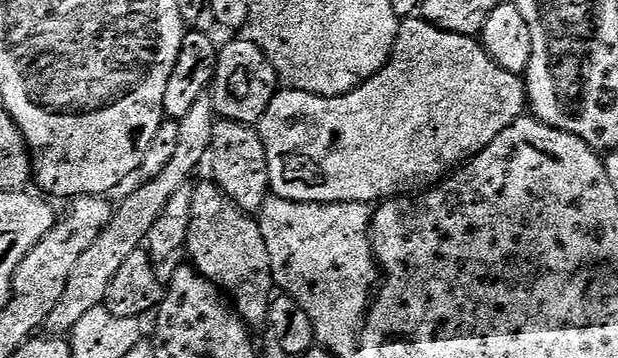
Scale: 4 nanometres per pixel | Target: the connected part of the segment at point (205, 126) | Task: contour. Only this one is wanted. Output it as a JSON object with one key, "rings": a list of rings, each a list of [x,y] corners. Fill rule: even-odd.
{"rings":[[[203,95],[198,98],[198,102],[192,107],[192,111],[184,118],[178,121],[178,134],[176,135],[176,152],[172,155],[172,159],[168,162],[168,167],[164,167],[164,171],[160,171],[160,175],[143,180],[139,189],[134,189],[122,202],[117,202],[114,217],[106,226],[104,231],[92,243],[92,247],[88,247],[88,251],[84,251],[84,255],[80,255],[80,259],[76,263],[76,267],[71,271],[68,283],[64,287],[64,295],[60,295],[60,303],[56,303],[56,307],[46,316],[45,328],[54,335],[66,335],[80,323],[80,319],[87,315],[88,311],[101,306],[108,295],[108,287],[112,287],[112,281],[116,279],[116,273],[124,267],[124,262],[128,260],[132,254],[138,249],[143,248],[144,242],[147,240],[149,232],[152,231],[153,225],[168,206],[170,201],[182,188],[186,185],[186,180],[194,173],[194,168],[202,161],[202,156],[207,156],[208,150],[211,148],[214,140],[214,127],[216,124],[215,109],[213,100],[209,96]]]}

